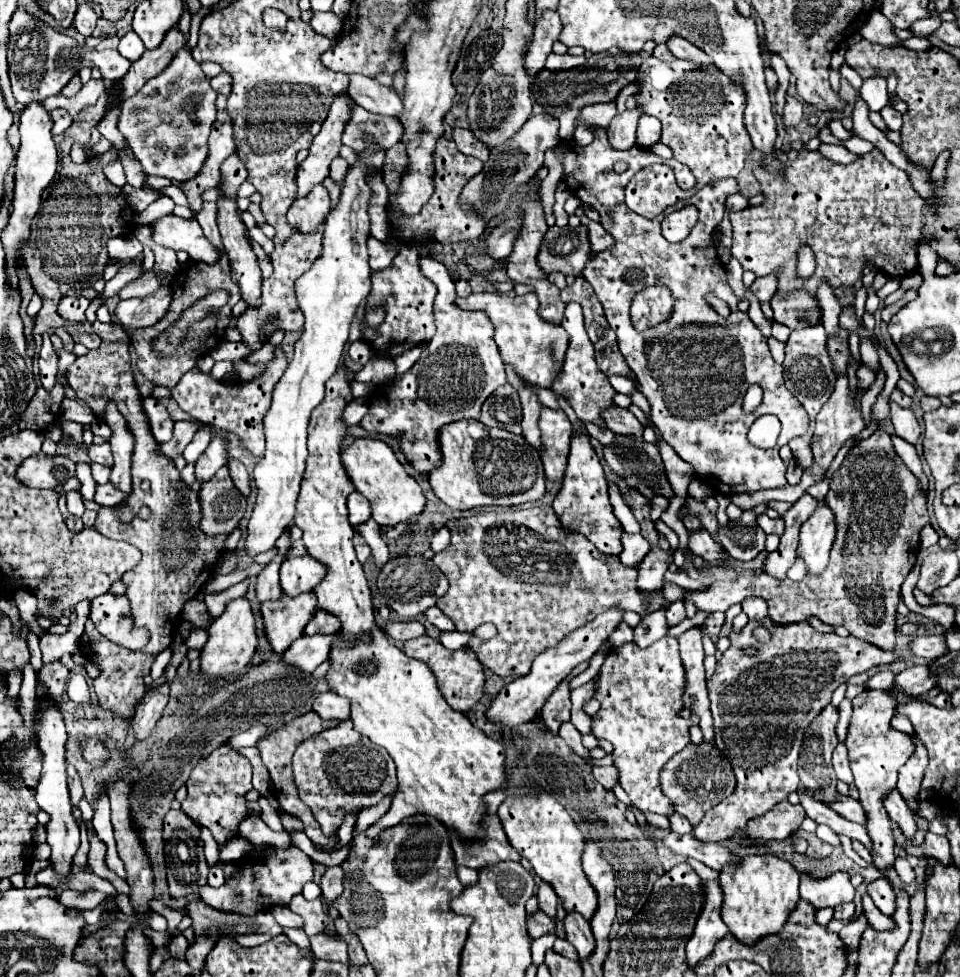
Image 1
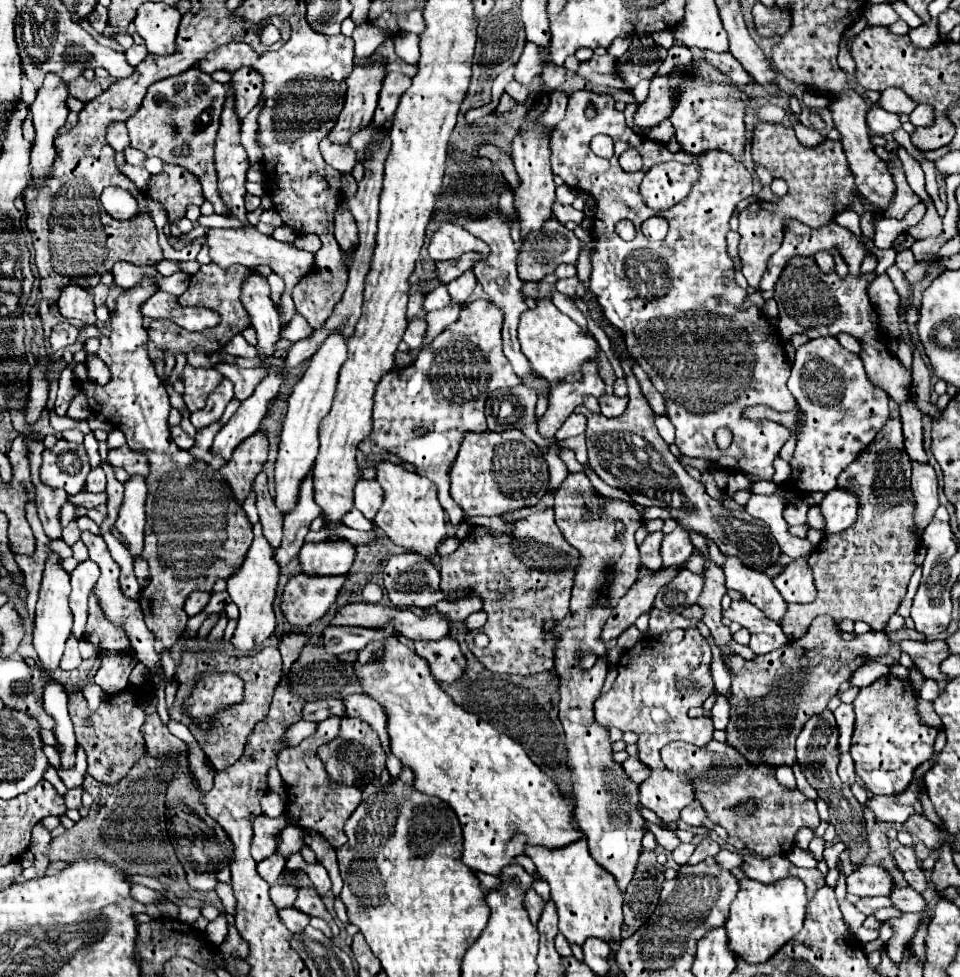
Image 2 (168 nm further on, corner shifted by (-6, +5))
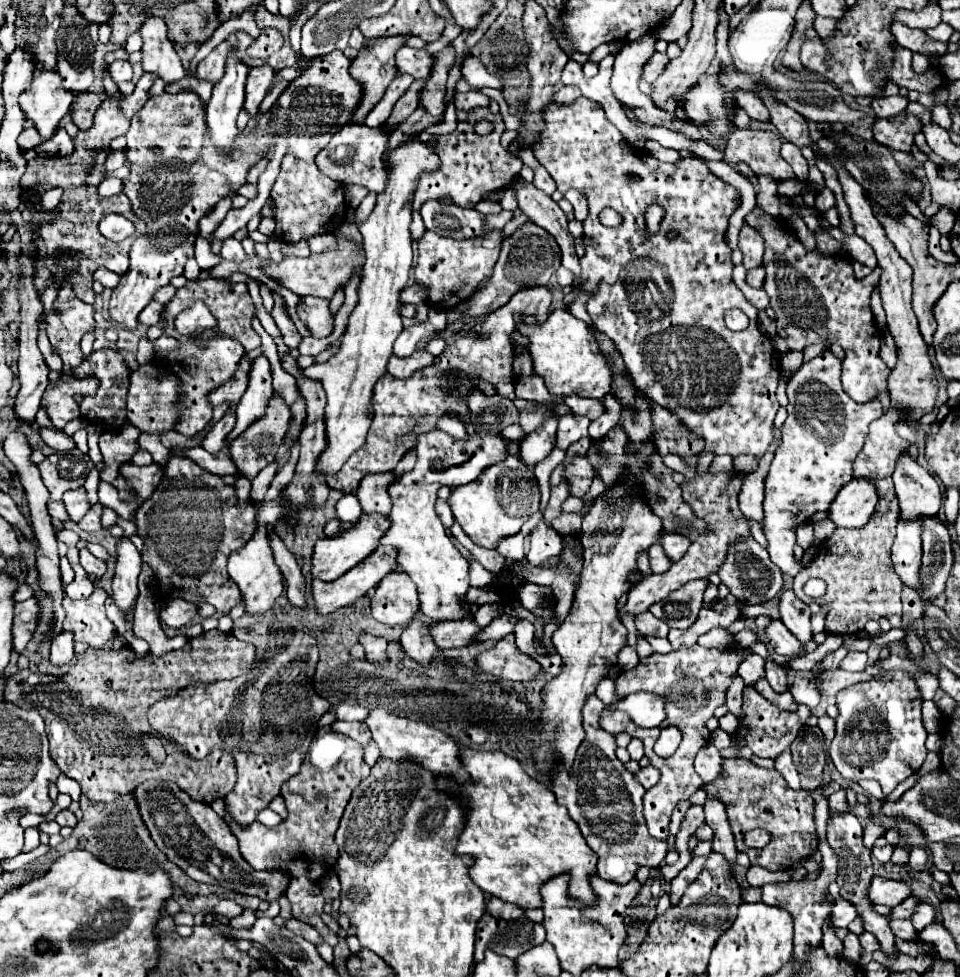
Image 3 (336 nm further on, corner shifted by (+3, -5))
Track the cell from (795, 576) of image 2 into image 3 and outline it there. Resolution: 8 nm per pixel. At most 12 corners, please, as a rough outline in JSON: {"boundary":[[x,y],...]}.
{"boundary":[[793,590],[783,592],[779,610],[787,630],[807,644],[809,606]]}

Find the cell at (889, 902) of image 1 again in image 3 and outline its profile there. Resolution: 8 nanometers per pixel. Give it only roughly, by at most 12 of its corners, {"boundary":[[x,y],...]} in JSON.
{"boundary":[[929,902],[917,906],[911,922],[921,932],[935,922],[937,910]]}

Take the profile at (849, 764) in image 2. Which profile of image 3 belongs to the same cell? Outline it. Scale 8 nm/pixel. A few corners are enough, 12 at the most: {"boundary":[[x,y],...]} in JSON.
{"boundary":[[845,790],[829,798],[831,814],[849,812]]}

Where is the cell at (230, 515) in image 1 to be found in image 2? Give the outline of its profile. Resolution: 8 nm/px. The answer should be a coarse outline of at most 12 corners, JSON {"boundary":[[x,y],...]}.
{"boundary":[[256,432],[234,450],[220,474],[240,506],[252,476],[268,458],[268,440]]}

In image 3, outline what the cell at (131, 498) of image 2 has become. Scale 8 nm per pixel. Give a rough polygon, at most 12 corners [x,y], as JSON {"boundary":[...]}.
{"boundary":[[117,542],[113,602],[127,618],[137,600],[141,554]]}

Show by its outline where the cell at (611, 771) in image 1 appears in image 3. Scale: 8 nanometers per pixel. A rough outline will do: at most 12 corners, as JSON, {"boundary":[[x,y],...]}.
{"boundary":[[645,766],[635,774],[645,790],[659,782],[659,770]]}

